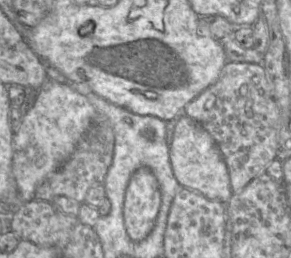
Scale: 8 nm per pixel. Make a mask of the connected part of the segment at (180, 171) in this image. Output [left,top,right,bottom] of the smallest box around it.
[169,114,233,204]

